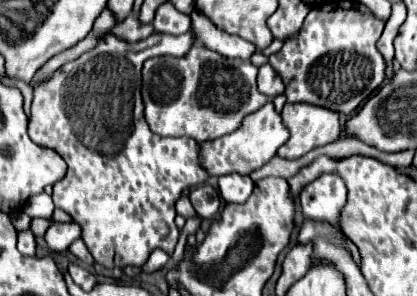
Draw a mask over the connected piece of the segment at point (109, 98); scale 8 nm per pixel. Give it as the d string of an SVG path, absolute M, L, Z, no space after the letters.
M186 32L184 36L152 34L146 40L138 42L126 42L114 34L108 34L100 40L96 48L64 64L48 80L34 86L28 118L28 136L36 144L56 150L68 164L66 176L54 184L52 194L54 206L68 212L72 220L82 226L82 240L88 252L98 264L110 270L124 266L140 268L154 248L160 248L172 256L176 242L180 238L180 230L174 224L176 216L174 202L182 196L186 188L202 186L208 180L206 172L196 164L198 142L192 138L162 138L150 132L144 120L144 104L140 96L142 84L140 70L144 60L154 56L184 56L192 46L194 40L190 32Z

